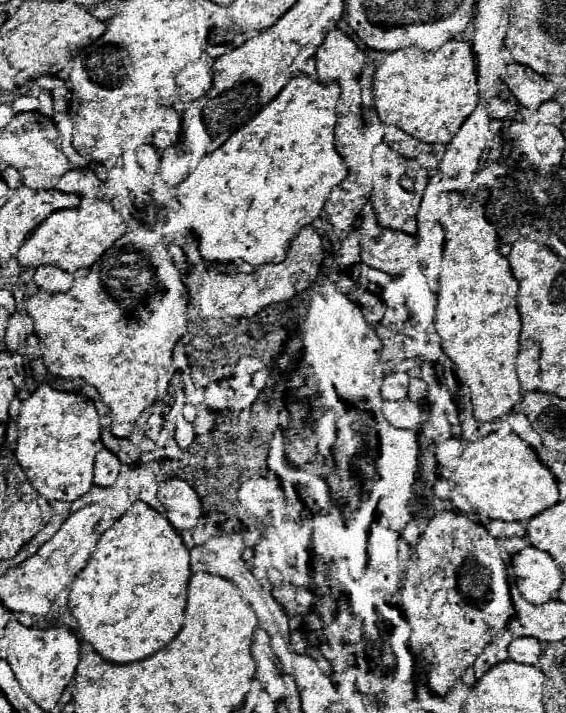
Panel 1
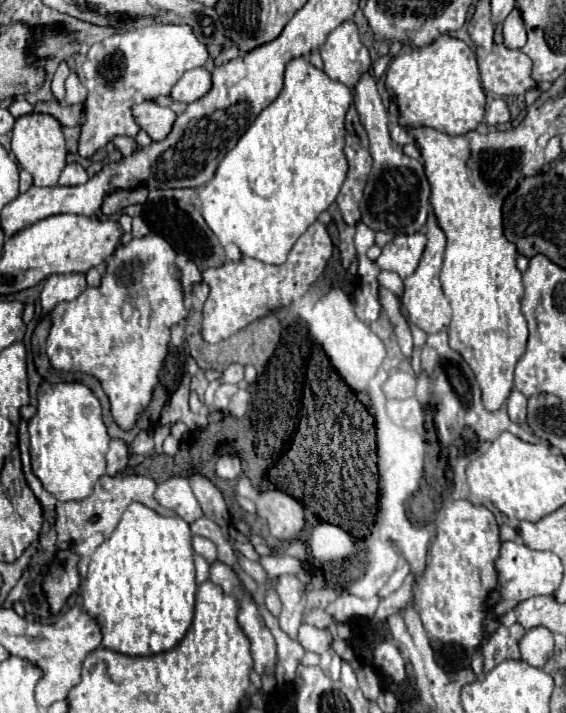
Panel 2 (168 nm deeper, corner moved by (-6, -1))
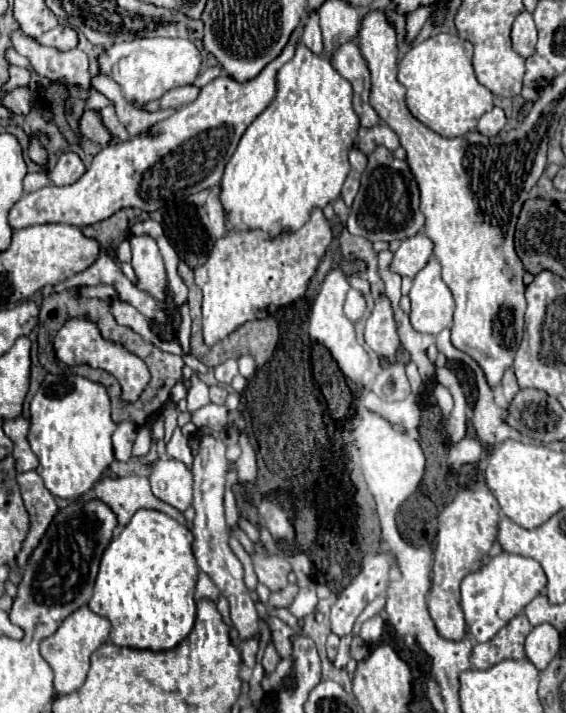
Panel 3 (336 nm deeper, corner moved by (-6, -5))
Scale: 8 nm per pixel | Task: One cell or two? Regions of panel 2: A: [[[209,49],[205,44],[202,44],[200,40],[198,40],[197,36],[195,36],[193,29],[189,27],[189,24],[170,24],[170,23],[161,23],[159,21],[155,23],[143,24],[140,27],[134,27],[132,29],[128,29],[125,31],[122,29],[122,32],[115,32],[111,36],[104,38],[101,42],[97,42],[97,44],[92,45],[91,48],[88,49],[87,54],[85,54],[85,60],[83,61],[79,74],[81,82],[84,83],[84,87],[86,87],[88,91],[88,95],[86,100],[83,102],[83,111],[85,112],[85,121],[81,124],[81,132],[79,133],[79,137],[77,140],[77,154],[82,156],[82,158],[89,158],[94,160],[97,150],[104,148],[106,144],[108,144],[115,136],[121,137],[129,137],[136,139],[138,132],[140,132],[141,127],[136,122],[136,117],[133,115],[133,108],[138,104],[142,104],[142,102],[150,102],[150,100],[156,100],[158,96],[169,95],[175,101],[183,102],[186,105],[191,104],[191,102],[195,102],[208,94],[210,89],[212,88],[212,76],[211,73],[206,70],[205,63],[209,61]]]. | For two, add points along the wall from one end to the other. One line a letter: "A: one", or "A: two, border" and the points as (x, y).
A: two, border (203, 67), (200, 65), (189, 69), (173, 85), (169, 95)

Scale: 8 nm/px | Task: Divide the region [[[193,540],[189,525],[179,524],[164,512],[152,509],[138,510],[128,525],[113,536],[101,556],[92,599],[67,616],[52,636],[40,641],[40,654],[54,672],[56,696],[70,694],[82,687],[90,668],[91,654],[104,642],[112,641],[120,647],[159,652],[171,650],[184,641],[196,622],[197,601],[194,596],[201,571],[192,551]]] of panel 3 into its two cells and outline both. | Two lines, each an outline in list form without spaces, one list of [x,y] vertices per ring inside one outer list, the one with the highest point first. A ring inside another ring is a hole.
[[[152,509],[138,510],[128,525],[113,536],[101,556],[93,596],[87,603],[92,612],[110,620],[109,641],[120,647],[159,652],[171,650],[190,634],[196,622],[194,596],[201,571],[192,551],[193,540],[189,525],[179,524],[164,512]]]
[[[85,605],[72,612],[70,616],[67,616],[52,636],[47,636],[45,640],[40,641],[40,654],[50,664],[54,672],[56,696],[70,694],[70,692],[74,692],[77,688],[82,687],[90,668],[91,654],[101,644],[109,642],[110,631],[110,620],[92,612],[89,606]]]

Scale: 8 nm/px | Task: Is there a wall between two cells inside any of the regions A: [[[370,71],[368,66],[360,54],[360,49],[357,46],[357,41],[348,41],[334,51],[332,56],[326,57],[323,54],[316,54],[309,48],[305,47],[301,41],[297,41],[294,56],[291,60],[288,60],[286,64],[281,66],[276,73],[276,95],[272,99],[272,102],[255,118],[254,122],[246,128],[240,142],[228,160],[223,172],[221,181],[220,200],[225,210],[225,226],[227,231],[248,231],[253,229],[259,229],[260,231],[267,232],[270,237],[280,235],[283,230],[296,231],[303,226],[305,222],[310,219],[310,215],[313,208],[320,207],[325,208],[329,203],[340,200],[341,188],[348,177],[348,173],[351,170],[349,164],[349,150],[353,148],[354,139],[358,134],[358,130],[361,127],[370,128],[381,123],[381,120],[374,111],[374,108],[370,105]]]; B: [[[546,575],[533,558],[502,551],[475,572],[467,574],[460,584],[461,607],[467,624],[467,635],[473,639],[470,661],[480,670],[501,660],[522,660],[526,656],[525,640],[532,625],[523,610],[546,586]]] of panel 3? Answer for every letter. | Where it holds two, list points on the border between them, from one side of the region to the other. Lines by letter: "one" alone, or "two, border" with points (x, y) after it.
A: two, border (329, 57), (331, 65), (351, 85), (353, 91), (352, 107), (358, 116), (361, 126)
B: two, border (522, 613), (514, 615), (490, 639), (474, 642)

